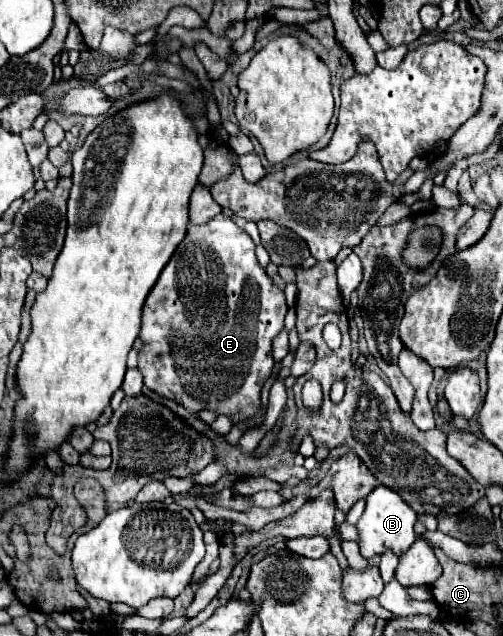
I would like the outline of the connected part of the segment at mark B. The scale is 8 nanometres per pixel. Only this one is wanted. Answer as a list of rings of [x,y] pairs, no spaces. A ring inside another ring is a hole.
[[[382,486],[374,488],[374,492],[368,494],[364,514],[356,522],[360,554],[366,560],[374,556],[382,556],[386,550],[392,550],[396,556],[400,556],[416,540],[414,524],[416,524],[416,512],[396,492],[390,492],[390,488],[382,488]]]

